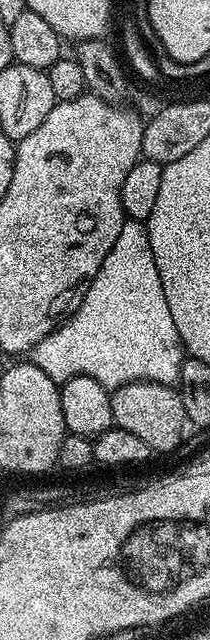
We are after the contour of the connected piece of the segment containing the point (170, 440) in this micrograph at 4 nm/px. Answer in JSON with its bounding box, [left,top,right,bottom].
[112,383,188,452]

